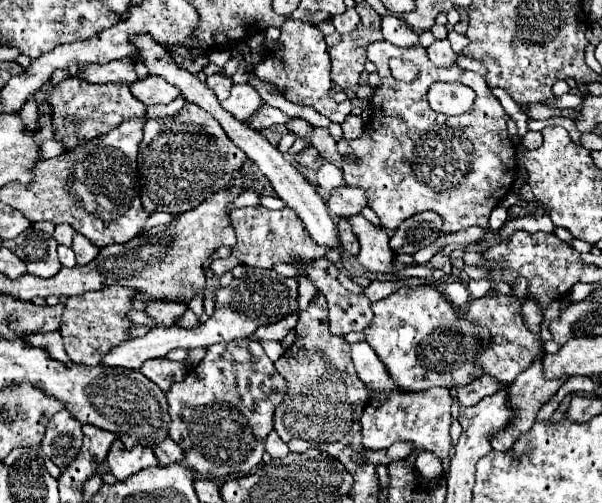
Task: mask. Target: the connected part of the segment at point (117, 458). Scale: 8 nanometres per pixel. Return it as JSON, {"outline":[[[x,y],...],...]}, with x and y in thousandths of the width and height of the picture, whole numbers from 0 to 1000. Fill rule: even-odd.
{"outline":[[[201,875],[188,879],[181,907],[178,907],[178,918],[181,918],[181,930],[194,954],[214,950],[218,942],[224,942],[238,930],[264,922],[254,895],[248,895],[244,887],[224,887],[224,891],[211,895]]]}

